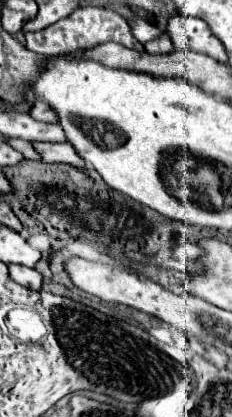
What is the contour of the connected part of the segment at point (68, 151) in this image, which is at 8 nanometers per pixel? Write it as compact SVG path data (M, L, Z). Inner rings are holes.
M38 142L34 148L42 154L44 162L56 162L56 164L72 164L76 168L86 168L84 160L76 154L72 144L62 142L62 144L50 144L50 142Z

